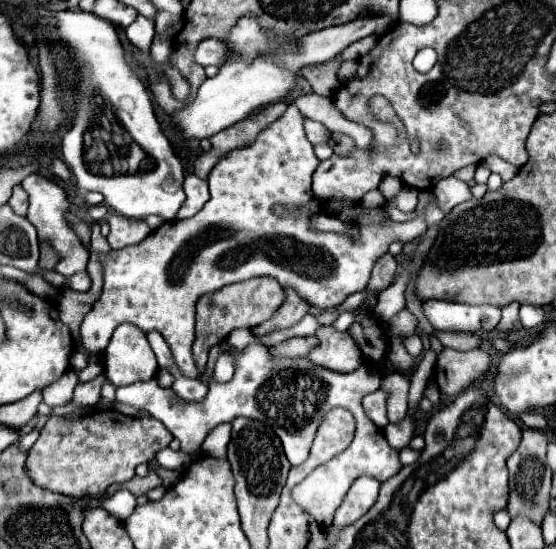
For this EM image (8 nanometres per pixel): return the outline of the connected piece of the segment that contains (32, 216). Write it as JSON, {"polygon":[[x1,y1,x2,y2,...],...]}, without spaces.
{"polygon":[[29,175,21,181,21,187,27,191,29,195,29,213,27,219,33,223,33,227,39,233,39,241,41,243,49,243,49,247,59,255,59,263,55,265,55,271,71,277,77,271,85,271,87,261,89,261,89,251,85,249,85,245,77,239,75,231,71,229,71,225,65,223,65,213,69,211,69,199,67,193,53,183,51,179,45,179,41,175]]}

